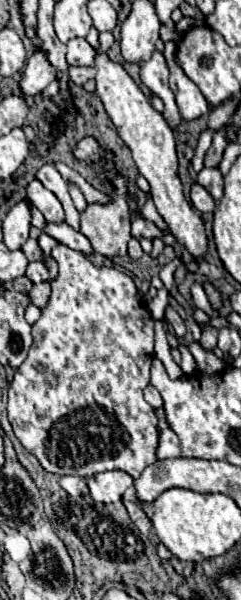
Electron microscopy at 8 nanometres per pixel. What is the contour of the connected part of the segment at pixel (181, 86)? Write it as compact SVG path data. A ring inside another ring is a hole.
M166 43L164 57L170 65L170 89L176 95L176 103L180 109L180 115L184 121L194 121L210 111L208 101L200 93L200 89L178 69L178 63L174 61L174 43Z

